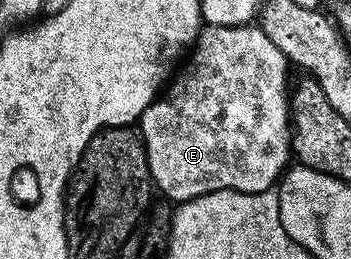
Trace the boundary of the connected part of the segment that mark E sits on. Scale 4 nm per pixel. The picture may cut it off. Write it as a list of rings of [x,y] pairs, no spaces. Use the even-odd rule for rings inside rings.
[[[245,26],[243,28],[209,28],[205,27],[201,31],[194,47],[191,49],[192,69],[188,72],[188,77],[184,80],[184,85],[180,88],[180,93],[173,98],[169,104],[157,102],[144,113],[142,125],[144,124],[144,136],[142,143],[148,155],[148,165],[152,175],[153,185],[168,200],[176,200],[177,205],[200,202],[203,196],[212,196],[215,192],[241,192],[241,197],[256,198],[267,188],[272,188],[285,175],[284,167],[288,164],[288,159],[293,159],[292,133],[294,131],[290,119],[290,80],[288,84],[288,71],[290,65],[288,59],[266,38],[266,34],[259,26]]]

